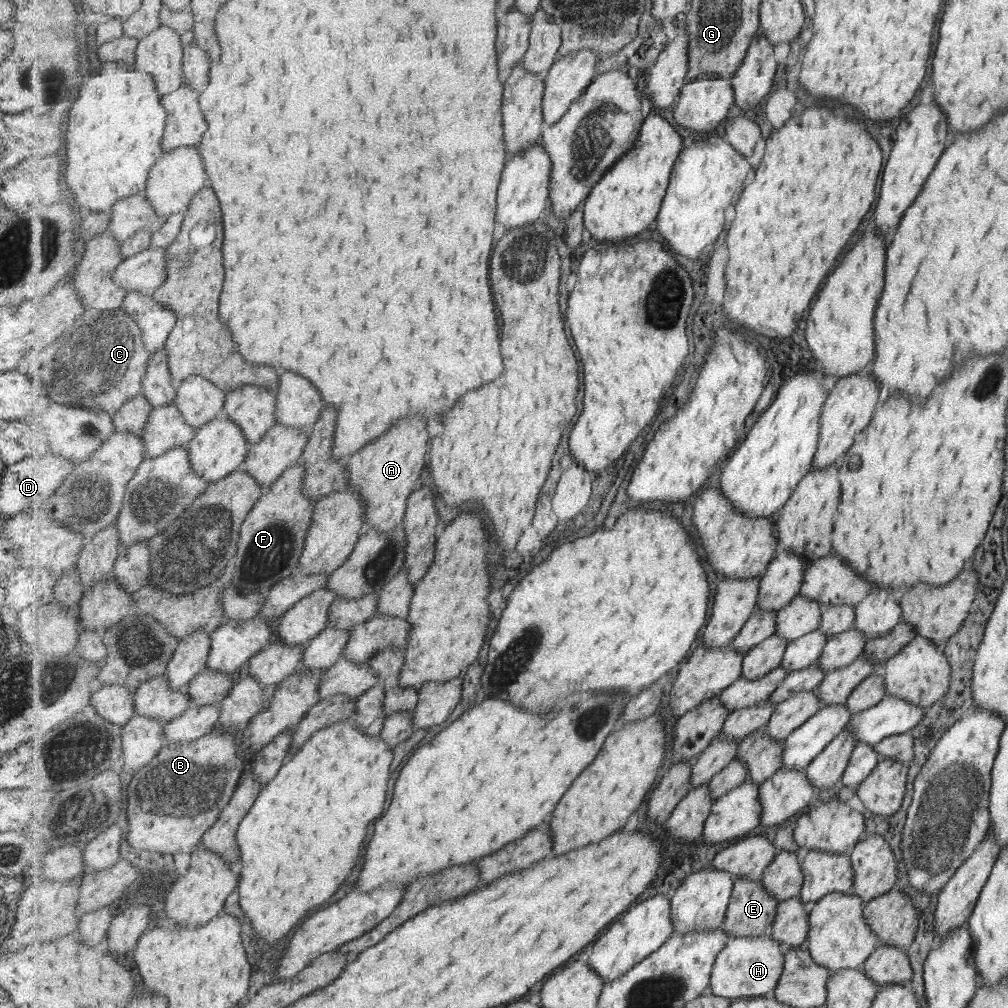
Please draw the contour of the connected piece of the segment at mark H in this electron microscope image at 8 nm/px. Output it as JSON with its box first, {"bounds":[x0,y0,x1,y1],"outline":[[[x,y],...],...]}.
{"bounds":[709,934,786,999],"outline":[[[771,934],[732,937],[719,953],[712,972],[709,994],[738,999],[749,996],[771,996],[778,988],[786,964],[785,949]]]}

